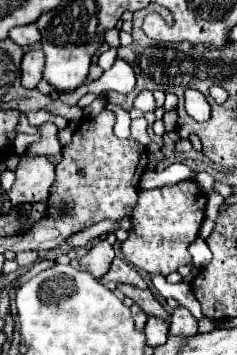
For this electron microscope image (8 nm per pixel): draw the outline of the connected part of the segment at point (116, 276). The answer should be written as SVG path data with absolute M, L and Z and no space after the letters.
M115 257L113 259L113 265L111 269L99 279L103 285L117 285L117 283L129 283L129 285L135 285L135 287L141 287L145 289L147 283L145 279L125 261L125 259L119 259Z

